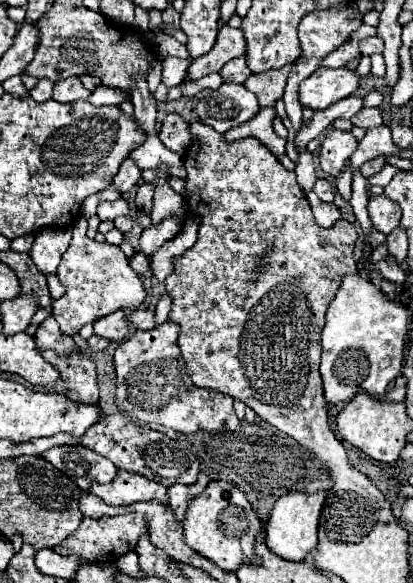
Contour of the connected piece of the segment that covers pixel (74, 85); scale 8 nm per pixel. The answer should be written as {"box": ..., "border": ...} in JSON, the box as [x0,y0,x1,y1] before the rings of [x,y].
{"box":[52,76,90,104],"border":[[[72,76],[66,80],[60,80],[54,84],[54,92],[52,92],[52,100],[68,104],[68,102],[76,102],[80,98],[88,98],[90,90],[86,90],[80,82],[80,78]]]}

